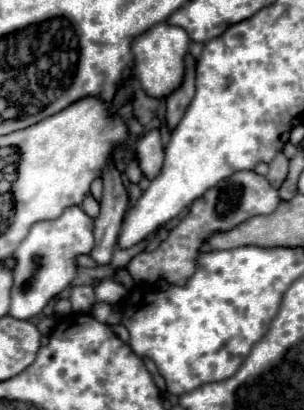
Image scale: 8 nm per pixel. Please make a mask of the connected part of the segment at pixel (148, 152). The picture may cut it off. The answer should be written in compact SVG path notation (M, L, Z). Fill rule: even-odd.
M152 129L144 137L140 137L136 145L136 155L142 175L148 177L150 181L158 177L158 169L162 169L164 161L164 145L160 141L160 129Z

